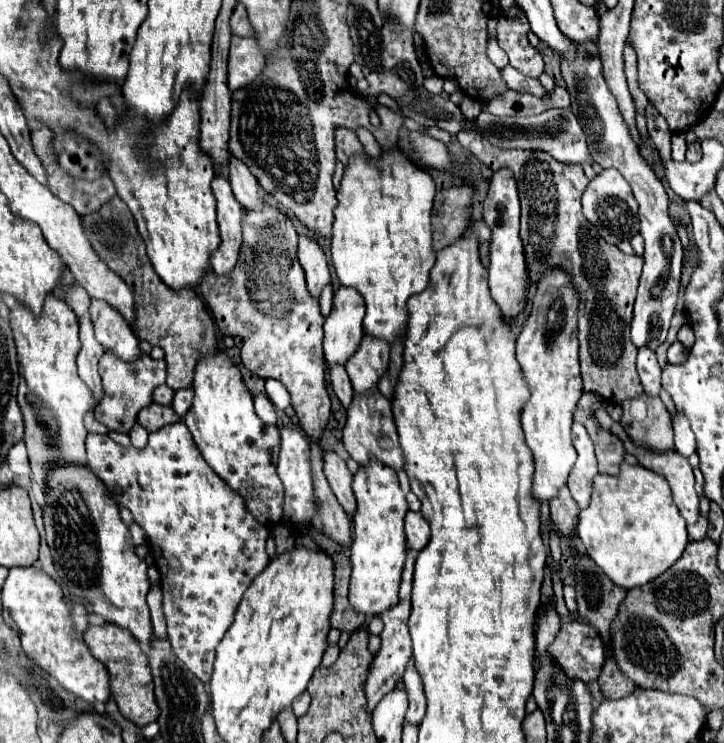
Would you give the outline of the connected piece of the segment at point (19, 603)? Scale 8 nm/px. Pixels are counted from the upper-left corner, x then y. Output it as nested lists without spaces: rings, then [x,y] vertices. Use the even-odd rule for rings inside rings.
[[[34,566],[10,568],[10,574],[2,586],[2,606],[4,606],[8,620],[18,630],[18,636],[22,640],[22,648],[30,660],[34,660],[42,670],[52,674],[68,692],[84,698],[88,704],[106,702],[110,698],[108,670],[100,660],[96,660],[92,656],[90,648],[84,642],[84,630],[88,628],[88,610],[84,606],[80,606],[80,610],[70,608],[64,600],[60,584],[54,578],[50,578],[48,574],[44,574],[42,570],[38,570]]]

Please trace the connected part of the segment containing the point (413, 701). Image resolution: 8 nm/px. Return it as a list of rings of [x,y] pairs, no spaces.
[[[410,660],[410,664],[406,666],[404,686],[406,686],[408,702],[410,702],[408,712],[406,712],[406,722],[420,724],[420,720],[424,718],[424,712],[426,712],[426,696],[424,696],[424,688],[422,688],[422,678],[418,676],[418,670],[414,668],[414,660]]]

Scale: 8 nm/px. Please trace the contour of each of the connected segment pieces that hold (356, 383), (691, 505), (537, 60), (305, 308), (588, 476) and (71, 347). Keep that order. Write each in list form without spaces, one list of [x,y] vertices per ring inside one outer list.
[[[364,334],[358,352],[346,362],[346,372],[352,380],[354,392],[370,392],[378,384],[378,378],[388,368],[388,354],[390,346],[386,346],[384,340],[374,340],[374,336]]]
[[[602,408],[596,410],[596,418],[600,420],[602,428],[614,432],[614,434],[624,442],[624,448],[626,448],[630,454],[634,454],[642,466],[646,466],[648,470],[652,470],[652,472],[656,472],[656,474],[660,474],[660,476],[664,476],[664,478],[668,480],[668,484],[670,484],[670,488],[672,488],[674,502],[676,502],[680,514],[686,518],[688,524],[694,524],[694,522],[698,520],[698,516],[700,516],[700,510],[698,510],[698,496],[696,496],[696,490],[694,490],[694,474],[692,474],[692,466],[688,464],[688,458],[682,456],[682,454],[676,452],[676,450],[670,450],[670,452],[650,452],[648,448],[638,448],[634,442],[630,442],[630,438],[626,436],[624,428],[620,426],[620,422],[612,420],[612,418],[608,416],[608,412],[602,410]]]
[[[514,4],[510,10],[504,10],[498,18],[498,46],[508,54],[510,66],[530,78],[538,78],[544,72],[544,62],[540,52],[528,42],[528,20]]]
[[[266,204],[262,212],[246,212],[242,216],[242,254],[238,258],[238,264],[234,266],[234,272],[230,276],[214,276],[214,272],[208,272],[202,276],[200,282],[200,294],[206,300],[208,308],[214,314],[214,320],[218,324],[218,330],[222,334],[238,336],[242,338],[242,364],[258,378],[274,378],[280,380],[286,390],[290,392],[292,408],[296,410],[296,416],[300,420],[302,430],[310,436],[310,460],[312,460],[312,480],[314,480],[314,502],[318,506],[318,512],[312,520],[312,526],[320,530],[322,534],[336,540],[340,546],[350,546],[352,538],[352,524],[338,500],[334,500],[334,494],[330,492],[328,480],[322,472],[322,456],[324,450],[320,446],[320,436],[328,424],[330,418],[330,396],[324,382],[324,352],[322,352],[322,324],[324,318],[320,312],[318,300],[306,292],[306,278],[302,272],[302,266],[296,258],[296,246],[298,246],[298,234],[292,226],[292,220],[280,212],[278,208],[272,208]]]
[[[574,422],[572,440],[574,440],[578,460],[576,460],[576,464],[568,476],[568,488],[570,488],[570,494],[572,494],[574,502],[578,504],[578,508],[584,510],[590,504],[592,478],[598,474],[596,456],[594,456],[592,440],[590,440],[582,422]]]
[[[52,292],[42,306],[42,316],[34,316],[24,304],[14,304],[10,308],[10,326],[24,378],[24,386],[18,390],[18,404],[24,414],[28,456],[34,478],[44,488],[50,458],[86,462],[84,440],[88,430],[84,428],[84,414],[94,406],[94,398],[76,372],[76,356],[80,352],[78,318],[62,296]]]

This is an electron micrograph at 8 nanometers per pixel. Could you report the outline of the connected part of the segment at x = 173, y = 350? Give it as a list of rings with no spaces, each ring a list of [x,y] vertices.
[[[110,198],[106,204],[102,204],[102,208],[90,216],[80,216],[82,220],[82,228],[94,248],[94,252],[98,252],[98,256],[114,270],[118,272],[118,276],[122,276],[122,280],[130,286],[130,290],[134,292],[134,324],[132,324],[132,332],[138,338],[148,340],[152,346],[160,346],[166,352],[166,370],[168,370],[168,378],[166,384],[172,390],[180,390],[180,388],[192,388],[192,378],[194,378],[194,368],[200,356],[204,354],[212,354],[218,350],[218,338],[216,338],[216,330],[214,330],[214,322],[202,302],[202,298],[196,294],[196,290],[192,288],[184,288],[182,292],[174,292],[172,288],[168,288],[160,276],[154,272],[148,256],[146,256],[146,248],[144,248],[144,240],[136,230],[136,222],[128,210],[128,206],[118,198]]]

